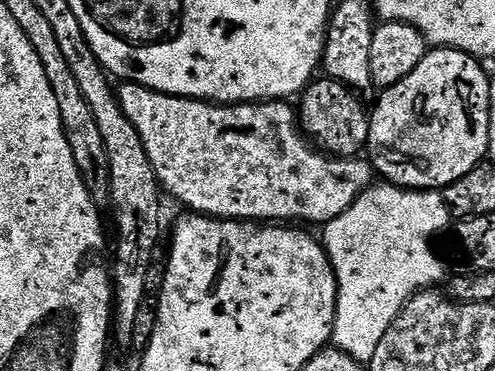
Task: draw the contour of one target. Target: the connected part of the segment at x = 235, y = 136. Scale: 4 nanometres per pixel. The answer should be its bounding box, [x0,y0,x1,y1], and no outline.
[118,82,374,226]

